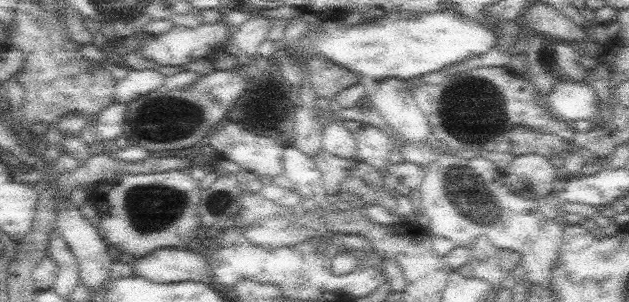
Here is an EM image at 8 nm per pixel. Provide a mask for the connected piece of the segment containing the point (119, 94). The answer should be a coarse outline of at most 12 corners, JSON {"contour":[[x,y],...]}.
{"contour":[[130,69],[118,76],[114,102],[128,104],[165,85],[161,71]]}

